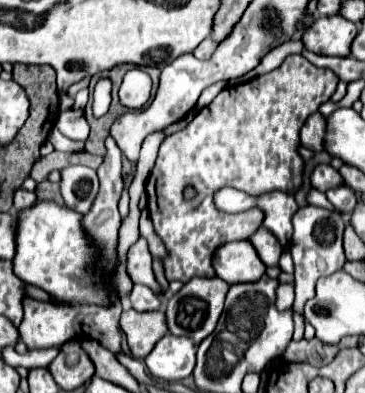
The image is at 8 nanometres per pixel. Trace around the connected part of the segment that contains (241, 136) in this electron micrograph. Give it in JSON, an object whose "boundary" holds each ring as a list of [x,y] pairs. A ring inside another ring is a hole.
{"boundary":[[[291,54],[283,60],[283,64],[263,76],[257,76],[249,82],[227,86],[219,96],[205,108],[197,112],[197,116],[179,132],[165,138],[159,148],[157,164],[153,168],[155,180],[155,204],[151,206],[151,222],[155,234],[163,240],[169,250],[169,256],[163,260],[167,280],[181,280],[189,282],[195,276],[211,278],[215,276],[211,258],[217,246],[233,240],[247,240],[263,222],[263,212],[259,208],[251,208],[239,214],[225,214],[217,210],[213,202],[213,194],[219,188],[237,188],[251,196],[261,196],[273,190],[289,190],[293,194],[301,186],[303,174],[303,160],[297,152],[299,148],[299,130],[309,114],[317,112],[319,104],[327,102],[337,88],[339,78],[327,70],[317,68],[307,62],[299,54]],[[185,188],[195,188],[195,196],[185,200]]]}

